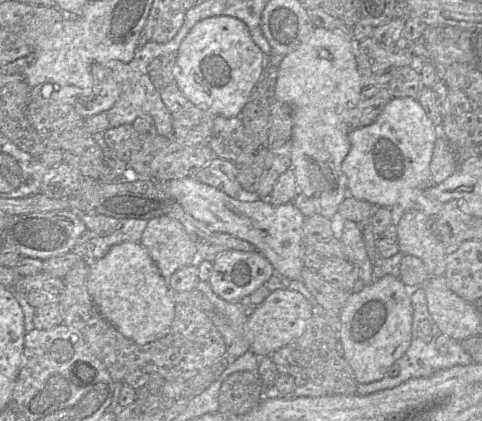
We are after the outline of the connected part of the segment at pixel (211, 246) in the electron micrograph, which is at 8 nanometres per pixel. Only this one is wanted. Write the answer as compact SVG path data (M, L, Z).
M176 201L170 202L170 211L166 214L182 223L191 241L196 246L197 261L213 262L215 257L226 250L250 252L256 250L250 242L225 232L210 229L204 223L188 214Z

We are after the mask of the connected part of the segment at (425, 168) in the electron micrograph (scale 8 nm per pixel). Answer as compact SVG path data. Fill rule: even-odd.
M392 97L372 124L355 128L349 132L350 151L342 162L342 170L347 176L348 188L352 197L368 201L379 207L399 206L404 211L417 210L430 217L435 216L444 203L429 199L424 192L435 185L432 181L430 163L439 135L439 129L426 115L418 100L411 97Z

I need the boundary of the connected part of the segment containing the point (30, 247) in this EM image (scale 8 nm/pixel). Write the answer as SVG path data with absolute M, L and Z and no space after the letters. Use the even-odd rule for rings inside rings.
M51 211L10 217L6 232L24 257L47 260L72 252L78 238L86 231L80 214L74 211Z

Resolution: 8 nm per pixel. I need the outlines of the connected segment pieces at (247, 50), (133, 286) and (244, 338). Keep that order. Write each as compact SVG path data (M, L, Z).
M217 16L196 23L176 52L174 83L183 95L213 115L240 116L264 68L264 53L253 41L247 25L231 16Z
M140 242L114 245L104 257L92 261L87 289L102 317L139 345L160 339L171 328L175 317L171 288Z
M199 280L197 290L204 293L217 313L209 314L227 345L227 354L234 360L250 350L248 319L256 305L230 302L219 297L206 280Z

